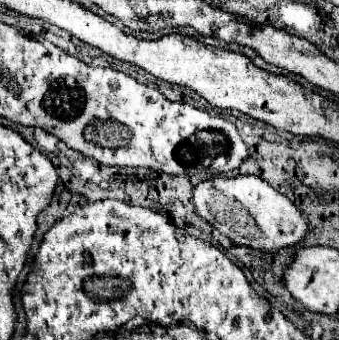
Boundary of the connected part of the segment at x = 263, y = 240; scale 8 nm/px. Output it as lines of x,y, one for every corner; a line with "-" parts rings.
256,174
202,180
194,186
192,204
194,212
200,218
226,234
234,244
258,250
278,250
284,246
294,246
310,230
308,220
302,216
302,212

